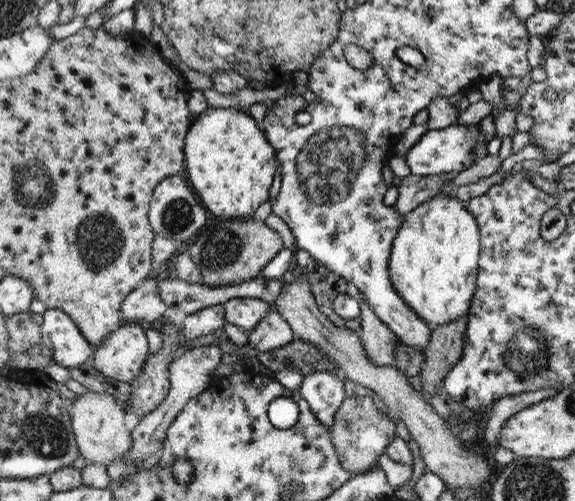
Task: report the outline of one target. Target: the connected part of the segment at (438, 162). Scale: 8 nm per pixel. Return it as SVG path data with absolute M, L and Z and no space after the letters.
M453 123L444 129L432 129L421 135L421 138L405 155L406 165L412 175L437 176L442 173L460 173L475 163L474 148L479 136L478 126L466 126Z

